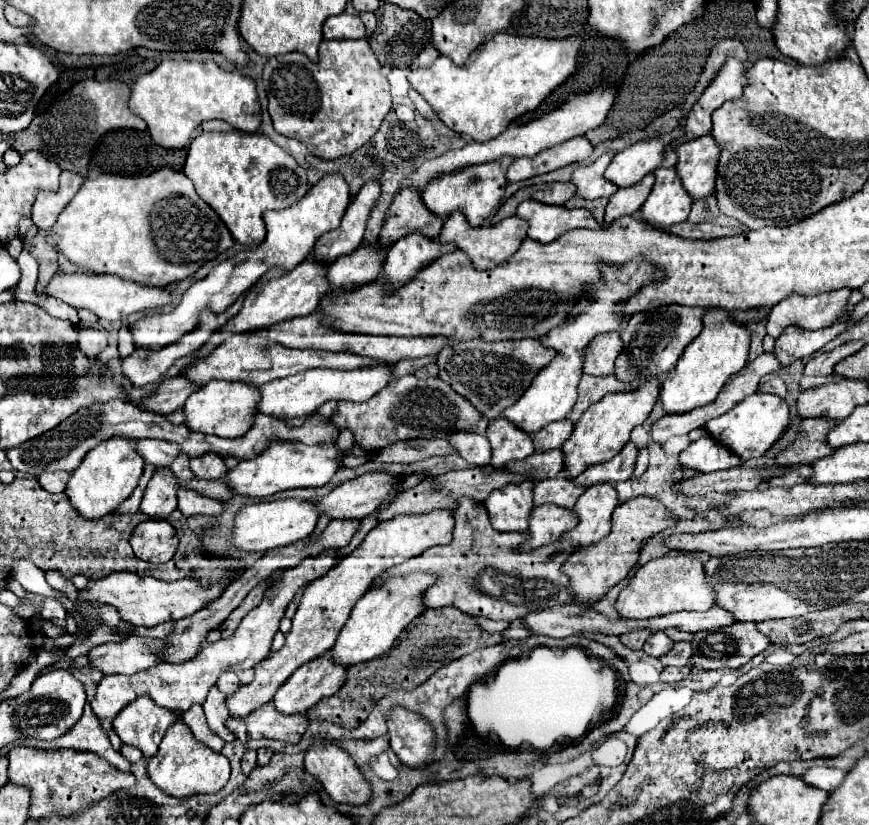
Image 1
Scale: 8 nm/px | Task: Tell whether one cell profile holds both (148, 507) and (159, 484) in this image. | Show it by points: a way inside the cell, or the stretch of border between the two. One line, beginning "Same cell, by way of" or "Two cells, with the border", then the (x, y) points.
Same cell, by way of (152, 496)

